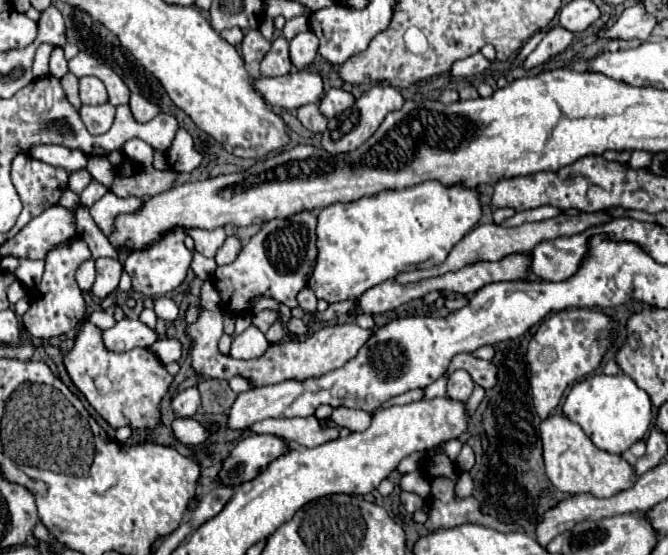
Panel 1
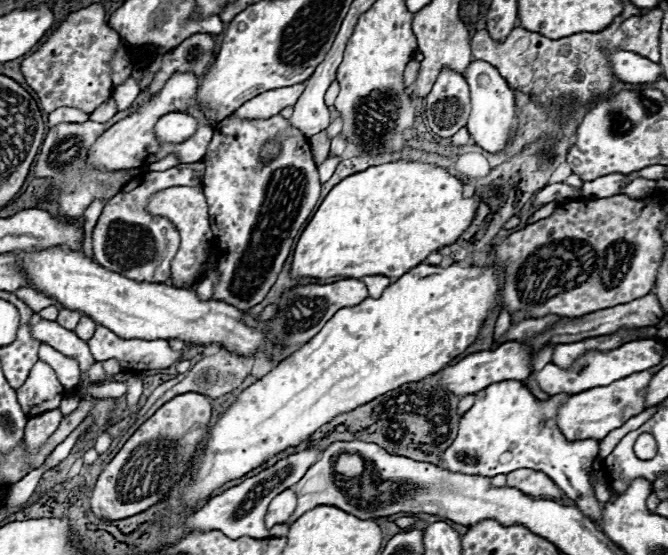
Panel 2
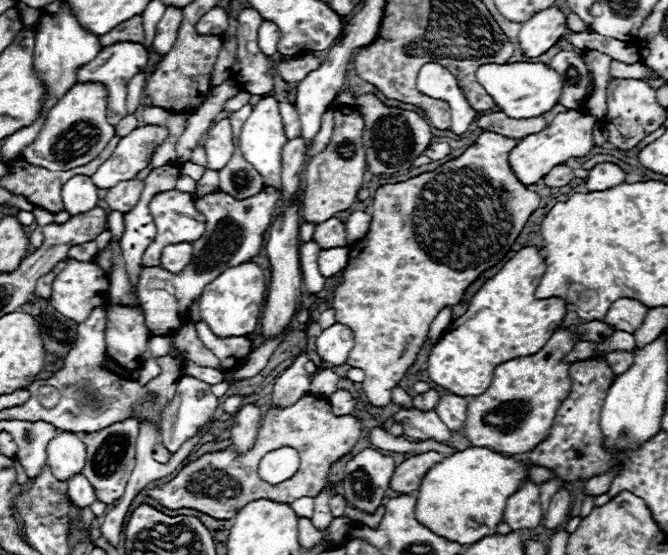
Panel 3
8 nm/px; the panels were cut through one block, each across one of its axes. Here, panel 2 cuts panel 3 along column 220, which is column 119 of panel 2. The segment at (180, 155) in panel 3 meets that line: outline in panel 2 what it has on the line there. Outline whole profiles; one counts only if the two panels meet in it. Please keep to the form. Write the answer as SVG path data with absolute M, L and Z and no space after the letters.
M132 76L128 80L124 80L122 84L118 84L114 88L114 100L118 104L118 110L124 110L128 106L132 106L132 102L136 100L136 96L140 94L140 84L136 84L136 80L132 80Z

